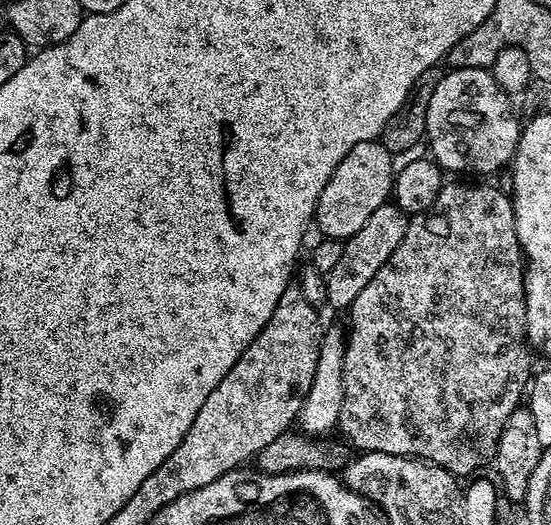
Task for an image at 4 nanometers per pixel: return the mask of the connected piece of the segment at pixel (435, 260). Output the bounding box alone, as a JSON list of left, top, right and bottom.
[337,180,531,476]

